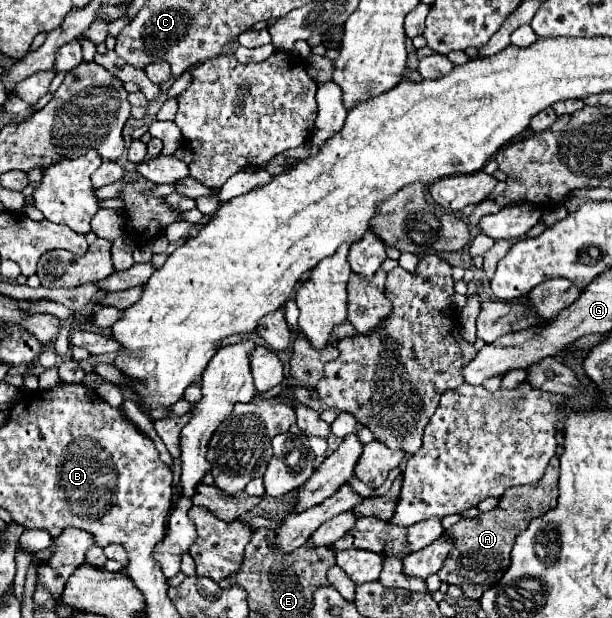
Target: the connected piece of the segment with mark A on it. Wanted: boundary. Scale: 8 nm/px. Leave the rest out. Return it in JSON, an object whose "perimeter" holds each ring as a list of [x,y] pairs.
{"perimeter":[[[555,455],[547,465],[545,475],[537,483],[507,489],[495,509],[481,513],[477,519],[463,519],[455,523],[451,529],[445,529],[443,535],[453,543],[453,549],[437,573],[439,579],[447,585],[461,587],[467,599],[479,599],[491,585],[497,585],[497,581],[509,569],[511,549],[515,545],[517,533],[529,527],[533,517],[543,517],[549,509],[557,505],[557,479],[559,457]]]}

